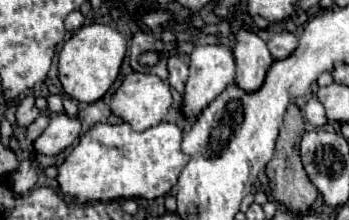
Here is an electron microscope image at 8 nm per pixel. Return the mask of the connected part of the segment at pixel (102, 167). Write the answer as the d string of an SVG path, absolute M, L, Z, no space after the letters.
M125 122L117 126L95 124L81 136L79 144L57 168L59 190L75 204L119 198L153 200L165 196L177 184L183 166L189 162L189 156L181 152L181 138L181 128L169 122L161 122L143 132L135 132Z

